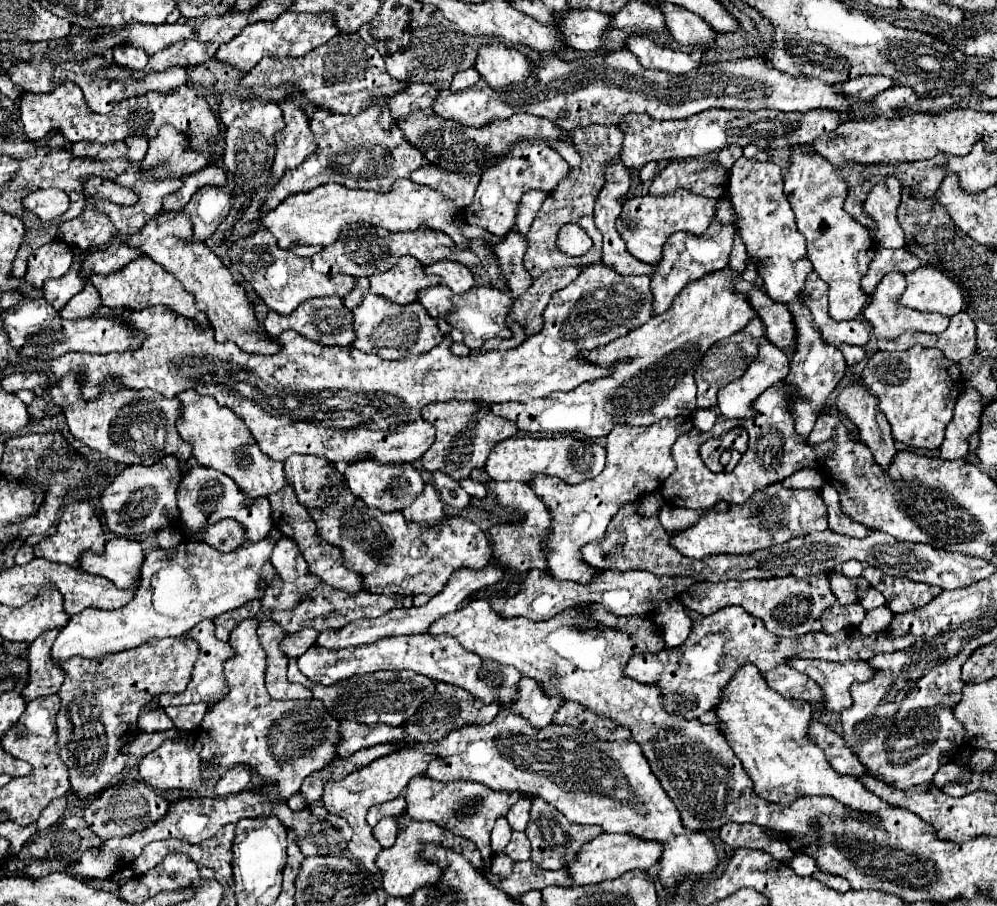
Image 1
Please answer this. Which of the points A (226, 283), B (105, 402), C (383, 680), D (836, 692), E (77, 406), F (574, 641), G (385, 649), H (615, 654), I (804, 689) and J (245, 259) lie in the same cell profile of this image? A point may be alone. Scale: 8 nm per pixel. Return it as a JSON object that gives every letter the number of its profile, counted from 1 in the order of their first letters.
{"A":1,"B":2,"C":3,"D":4,"E":2,"F":5,"G":6,"H":5,"I":7,"J":8}

